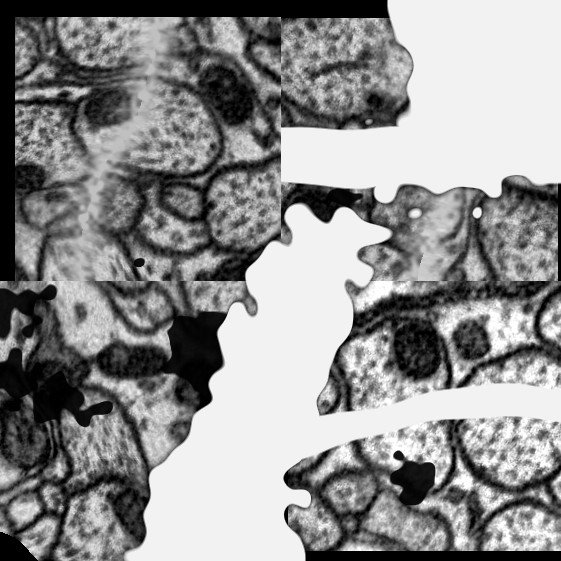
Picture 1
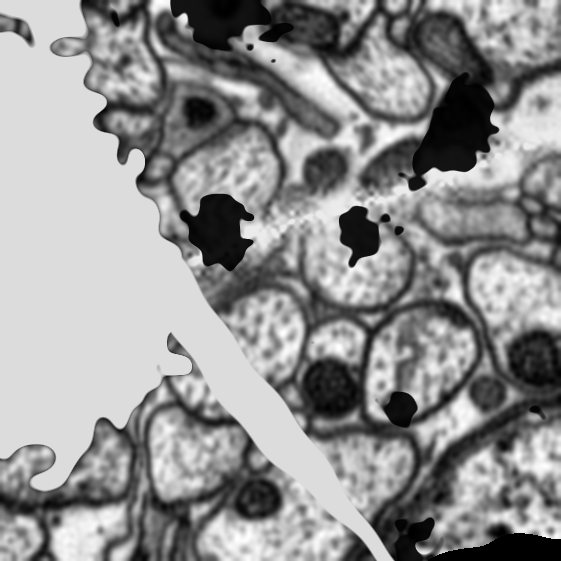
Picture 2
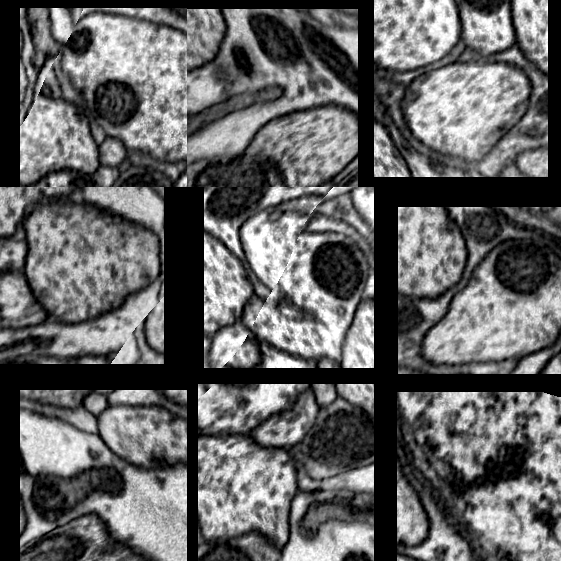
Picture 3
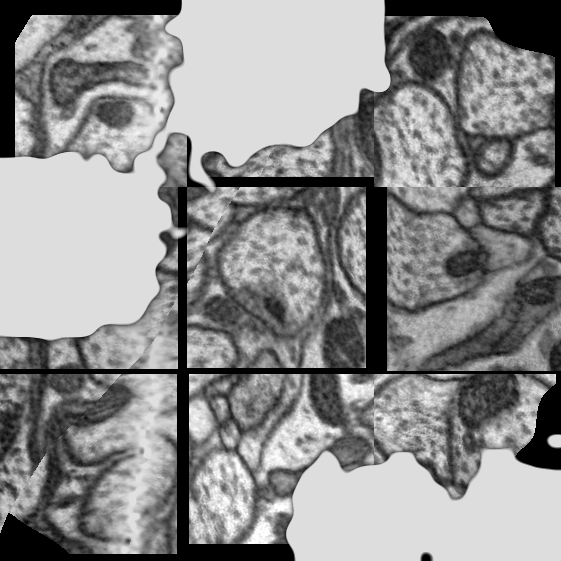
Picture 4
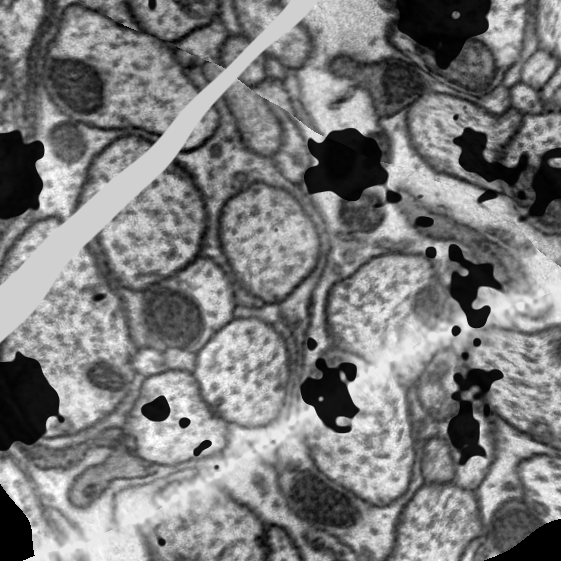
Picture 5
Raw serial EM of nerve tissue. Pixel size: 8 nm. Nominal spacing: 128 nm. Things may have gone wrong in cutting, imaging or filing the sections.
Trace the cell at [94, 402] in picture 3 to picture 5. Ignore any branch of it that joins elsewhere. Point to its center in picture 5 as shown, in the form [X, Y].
[275, 69]

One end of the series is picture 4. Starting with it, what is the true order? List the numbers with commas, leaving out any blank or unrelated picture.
4, 3, 2, 5, 1

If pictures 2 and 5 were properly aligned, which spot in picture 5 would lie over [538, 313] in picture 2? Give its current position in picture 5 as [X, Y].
[126, 72]

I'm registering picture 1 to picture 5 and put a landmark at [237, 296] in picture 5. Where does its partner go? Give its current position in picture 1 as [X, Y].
[32, 21]

